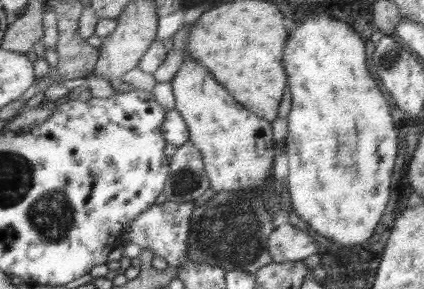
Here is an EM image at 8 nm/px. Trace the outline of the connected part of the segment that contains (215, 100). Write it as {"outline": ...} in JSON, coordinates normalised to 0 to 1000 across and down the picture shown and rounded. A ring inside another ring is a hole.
{"outline":[[[436,204],[401,294],[413,374],[434,408],[443,484],[469,516],[495,651],[524,657],[623,657],[625,623],[644,574],[639,429],[559,360],[540,318],[517,298],[488,235]]]}

